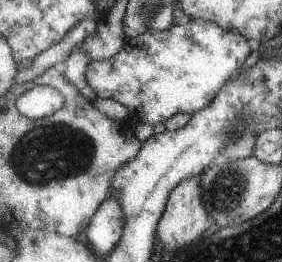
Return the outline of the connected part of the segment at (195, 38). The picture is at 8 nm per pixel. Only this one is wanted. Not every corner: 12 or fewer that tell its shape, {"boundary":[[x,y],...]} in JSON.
{"boundary":[[204,19],[91,60],[98,97],[156,126],[204,110],[253,53]]}

